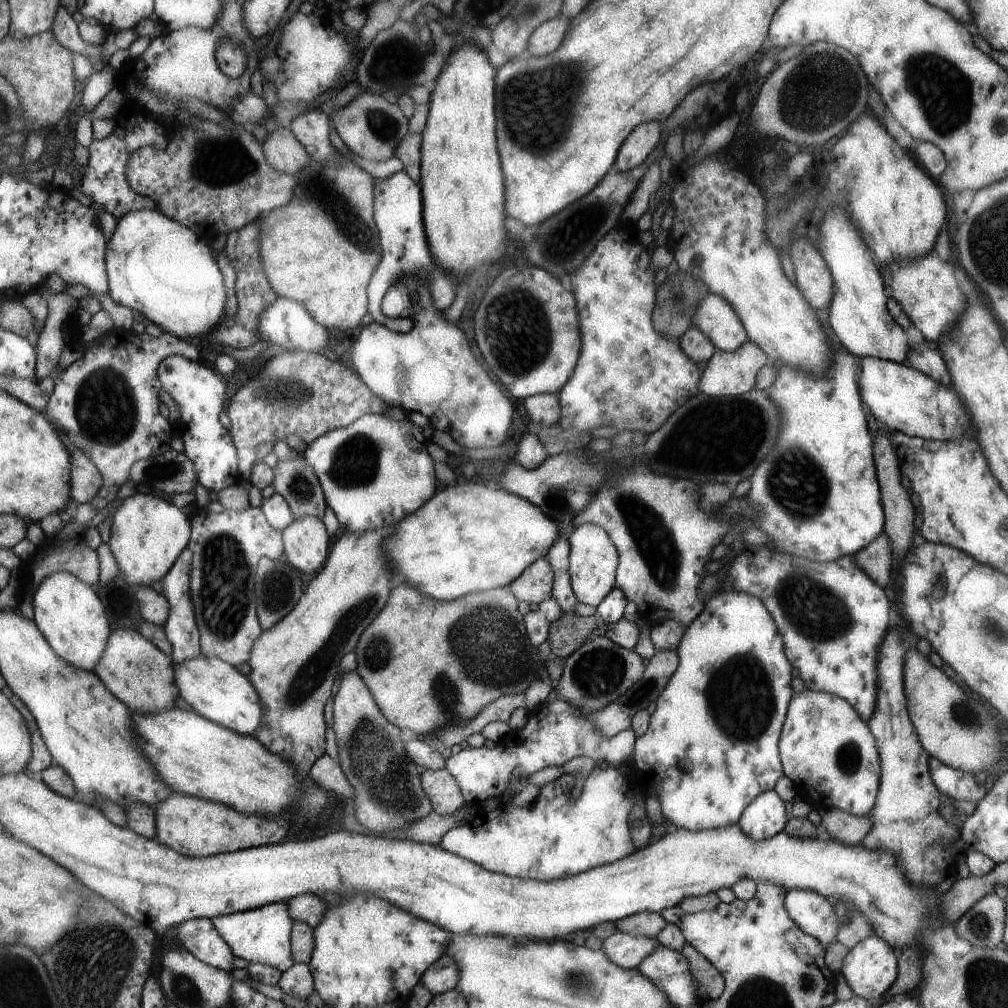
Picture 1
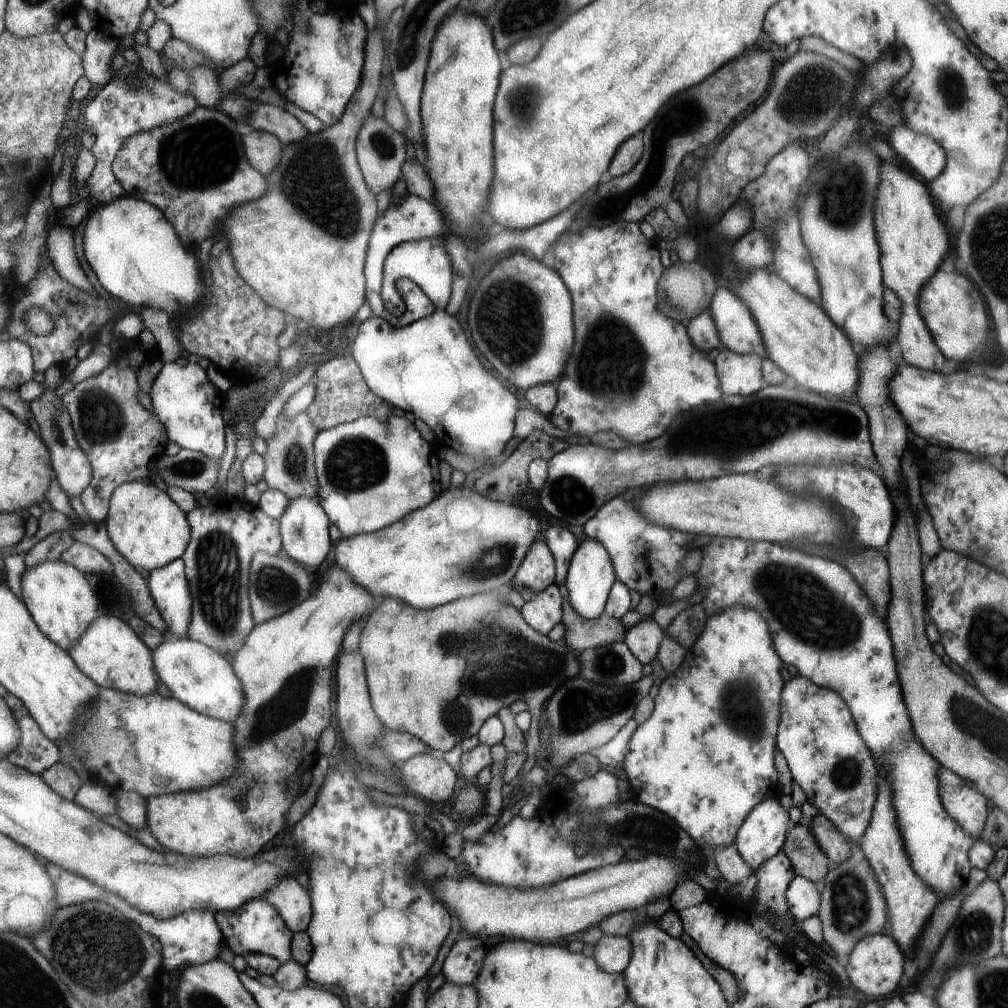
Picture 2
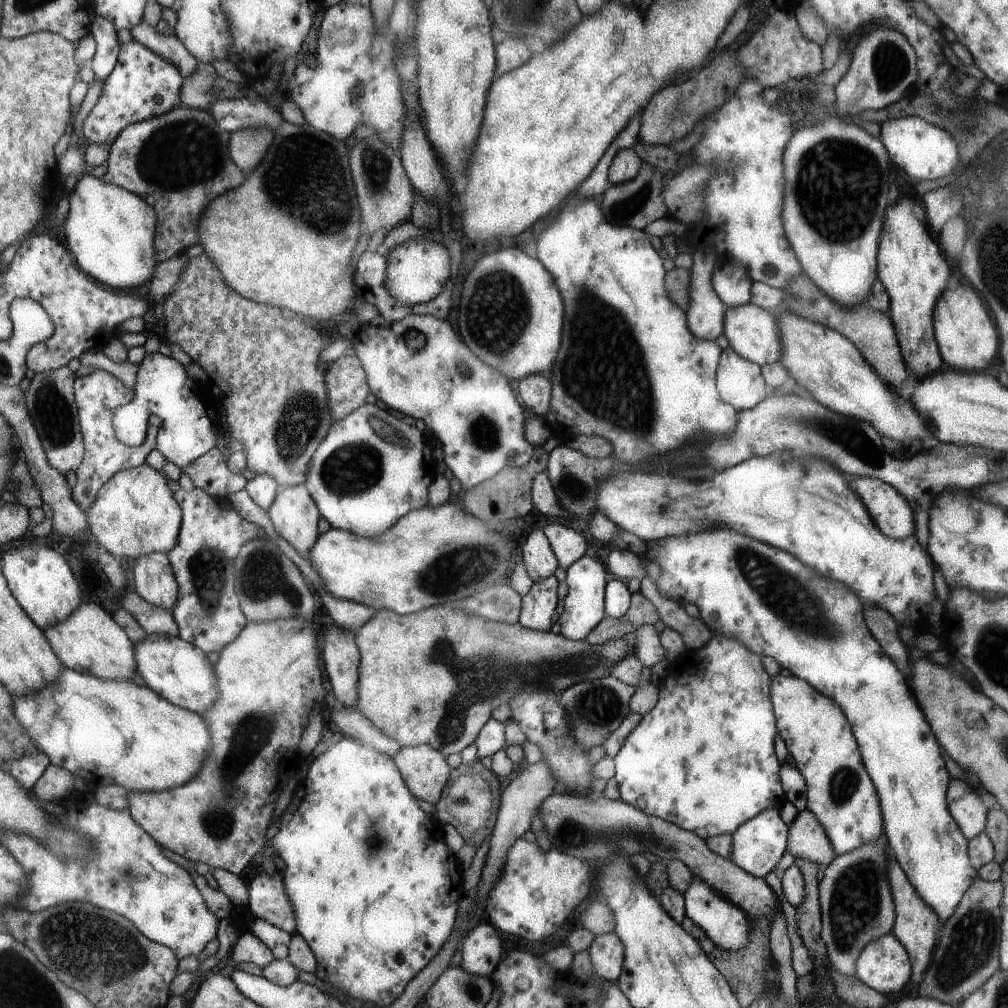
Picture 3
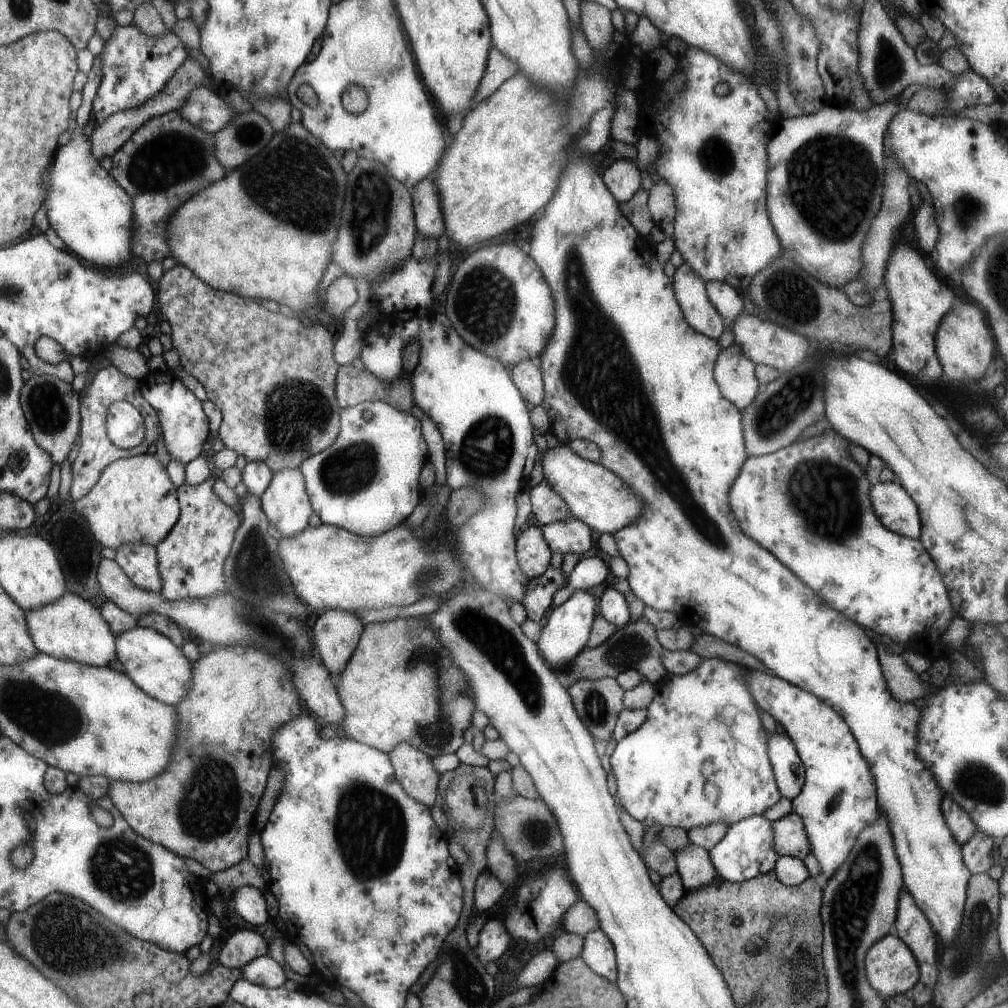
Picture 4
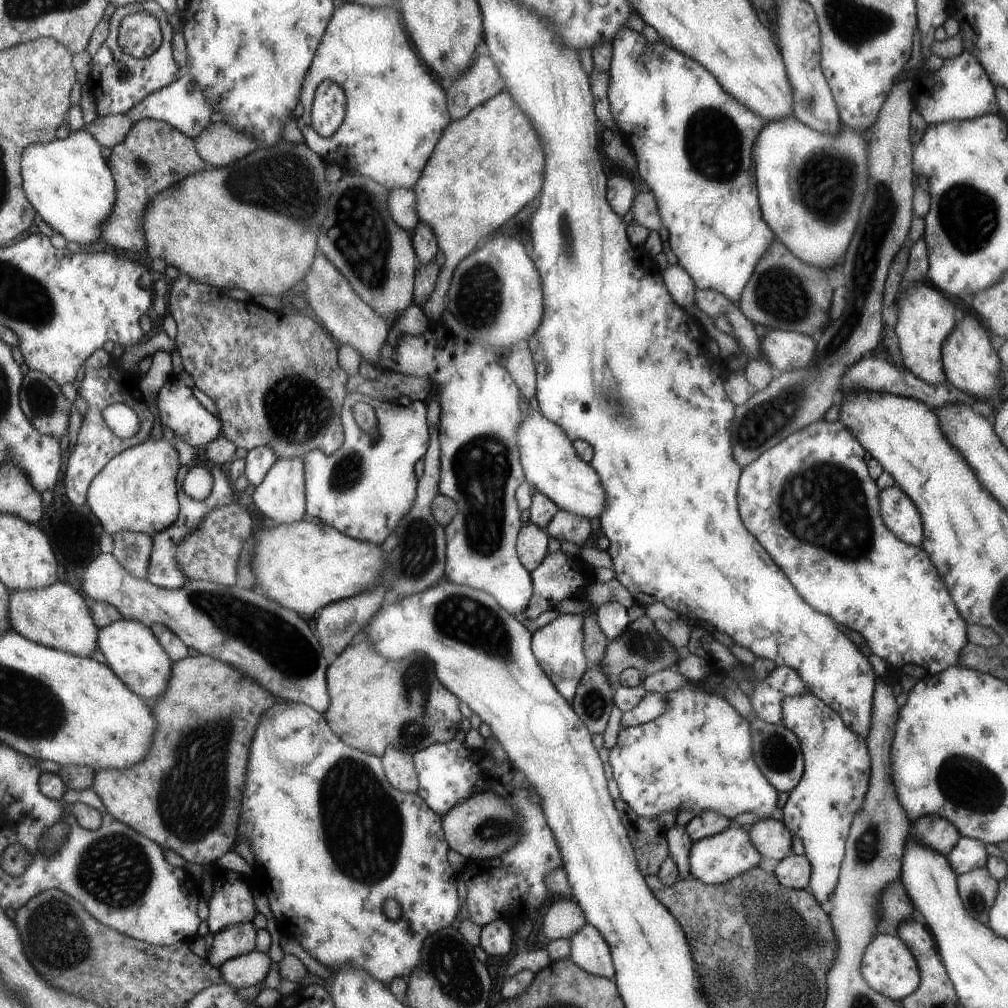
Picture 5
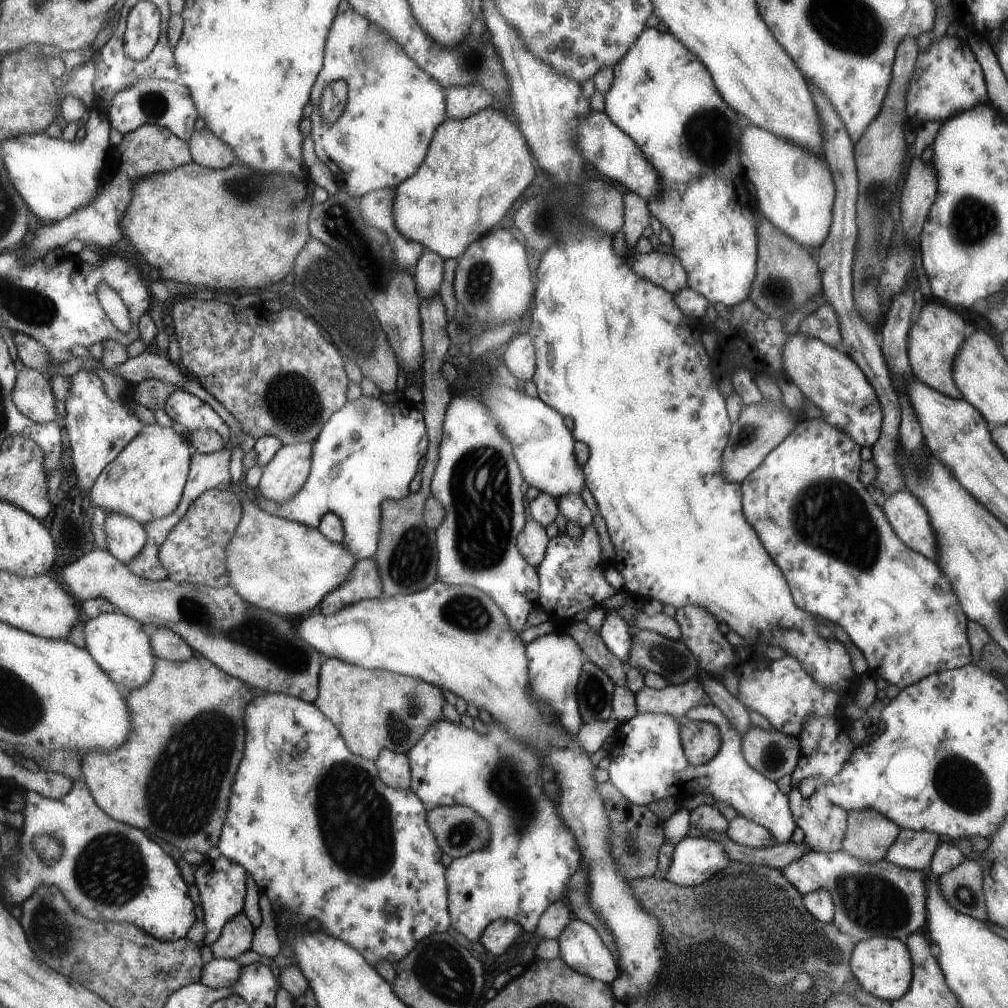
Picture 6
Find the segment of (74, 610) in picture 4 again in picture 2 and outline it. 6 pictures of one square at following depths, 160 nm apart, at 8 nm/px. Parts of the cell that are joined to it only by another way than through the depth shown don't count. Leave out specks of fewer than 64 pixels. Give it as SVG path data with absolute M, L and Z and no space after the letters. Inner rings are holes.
M99 614L82 638L67 652L100 687L132 695L152 695L161 682L159 673L155 671L154 652L128 622L116 616Z

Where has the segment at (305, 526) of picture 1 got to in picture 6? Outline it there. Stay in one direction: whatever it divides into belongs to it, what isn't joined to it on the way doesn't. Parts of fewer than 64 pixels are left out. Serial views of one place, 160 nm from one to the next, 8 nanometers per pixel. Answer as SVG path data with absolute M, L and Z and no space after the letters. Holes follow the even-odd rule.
M314 443L285 445L264 468L257 490L259 495L277 502L294 498L308 481L314 461Z

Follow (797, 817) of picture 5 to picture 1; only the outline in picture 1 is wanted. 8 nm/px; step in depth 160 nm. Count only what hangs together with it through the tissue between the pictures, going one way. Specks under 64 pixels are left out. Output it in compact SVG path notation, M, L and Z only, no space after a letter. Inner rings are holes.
M807 688L795 693L782 722L778 755L782 774L809 802L823 802L855 816L867 816L873 808L881 784L878 747L869 725L846 700Z

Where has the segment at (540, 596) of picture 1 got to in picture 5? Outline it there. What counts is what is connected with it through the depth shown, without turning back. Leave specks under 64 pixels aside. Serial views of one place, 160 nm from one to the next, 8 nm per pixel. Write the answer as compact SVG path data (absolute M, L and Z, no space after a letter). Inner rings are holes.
M527 524L522 528L518 536L518 553L522 563L528 569L534 571L543 562L543 556L547 555L547 538L545 529L538 524Z

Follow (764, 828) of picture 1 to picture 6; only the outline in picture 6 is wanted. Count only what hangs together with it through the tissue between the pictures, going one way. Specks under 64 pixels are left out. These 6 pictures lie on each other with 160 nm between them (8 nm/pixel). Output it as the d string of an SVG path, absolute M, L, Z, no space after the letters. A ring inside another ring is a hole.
M686 836L674 844L671 862L663 879L684 887L696 887L723 871L730 862L721 841Z

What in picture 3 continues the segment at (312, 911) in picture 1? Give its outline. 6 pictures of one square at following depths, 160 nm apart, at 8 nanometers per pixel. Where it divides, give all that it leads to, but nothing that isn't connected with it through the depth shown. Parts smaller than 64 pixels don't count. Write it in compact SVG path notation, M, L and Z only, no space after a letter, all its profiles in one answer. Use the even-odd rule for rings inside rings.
M258 872L247 878L249 881L249 912L281 930L294 935L297 930L295 908L287 896L285 882L277 872L273 876Z

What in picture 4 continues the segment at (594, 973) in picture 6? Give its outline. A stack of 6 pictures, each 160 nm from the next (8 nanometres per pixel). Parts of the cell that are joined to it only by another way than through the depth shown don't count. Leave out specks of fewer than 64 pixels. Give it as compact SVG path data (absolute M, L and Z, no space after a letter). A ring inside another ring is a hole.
M597 928L582 936L580 956L594 973L605 980L614 983L618 978L614 945L602 929Z

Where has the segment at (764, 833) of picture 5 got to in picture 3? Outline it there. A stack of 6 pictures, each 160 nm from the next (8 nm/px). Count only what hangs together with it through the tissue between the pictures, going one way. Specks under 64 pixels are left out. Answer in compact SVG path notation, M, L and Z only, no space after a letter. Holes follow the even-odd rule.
M809 810L799 811L788 825L786 851L793 858L817 865L829 865L835 858L834 848L823 832L822 824Z

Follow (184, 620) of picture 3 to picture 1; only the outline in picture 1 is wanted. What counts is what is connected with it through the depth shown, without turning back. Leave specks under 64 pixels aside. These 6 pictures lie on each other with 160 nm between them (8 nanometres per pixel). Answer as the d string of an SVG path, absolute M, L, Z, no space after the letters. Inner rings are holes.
M251 507L244 511L227 510L210 512L207 516L192 515L192 537L188 547L194 552L191 571L192 599L196 619L202 634L202 652L210 657L219 657L233 666L250 662L255 643L263 634L264 628L258 617L256 580L259 561L269 557L282 560L286 554L283 535L271 526L262 509Z

